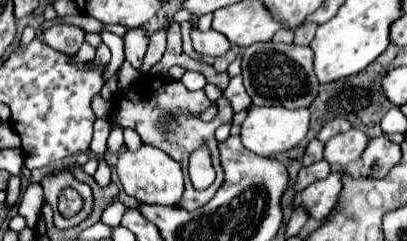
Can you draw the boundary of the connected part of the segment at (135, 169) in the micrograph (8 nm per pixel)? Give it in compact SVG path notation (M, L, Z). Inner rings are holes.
M140 145L140 149L130 151L124 149L118 155L116 163L118 179L128 195L138 199L140 203L150 203L150 205L176 205L178 199L182 197L184 191L184 177L180 163L176 163L172 157L168 157L164 151L152 147L152 145Z

